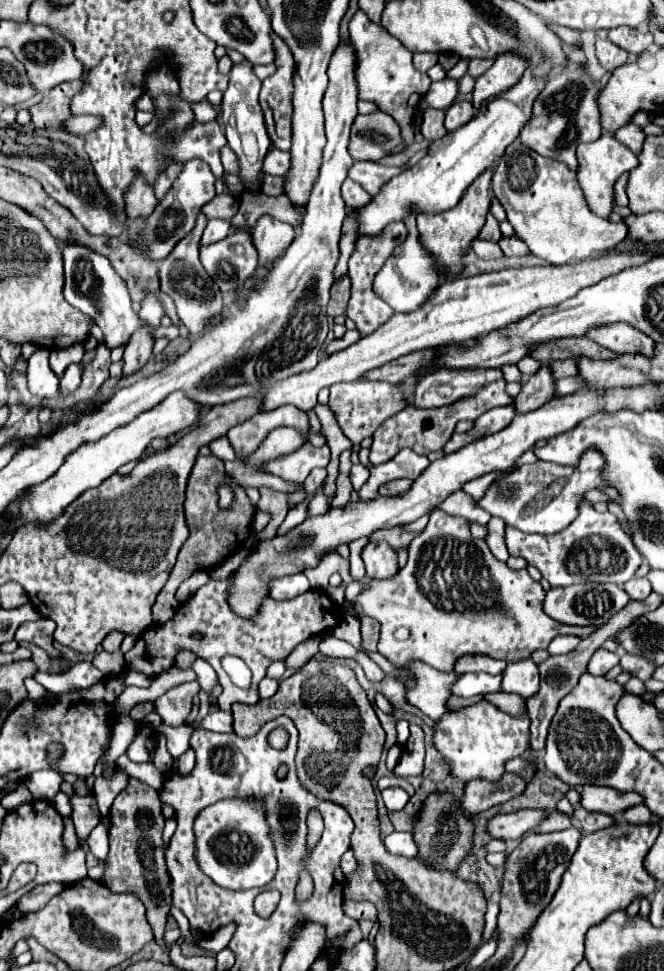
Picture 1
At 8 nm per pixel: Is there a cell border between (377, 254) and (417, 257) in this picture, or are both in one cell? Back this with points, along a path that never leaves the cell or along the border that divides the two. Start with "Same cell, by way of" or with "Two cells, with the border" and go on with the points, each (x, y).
Two cells, with the border (377, 274), (382, 270), (383, 264), (386, 264), (386, 261), (394, 254), (396, 247), (399, 247), (402, 244), (402, 241), (405, 241), (407, 237)

